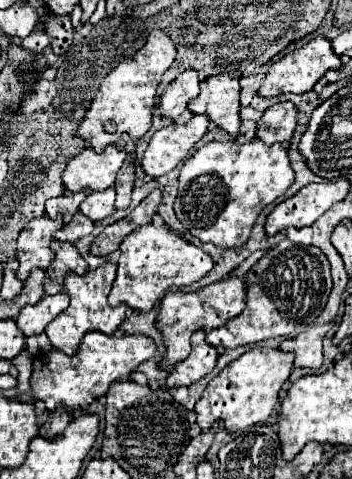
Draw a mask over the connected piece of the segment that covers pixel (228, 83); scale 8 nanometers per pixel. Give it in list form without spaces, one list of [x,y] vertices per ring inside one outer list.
[[[240,70],[228,72],[228,74],[216,74],[200,84],[200,94],[196,100],[190,100],[188,110],[192,114],[206,114],[212,122],[216,122],[220,128],[224,128],[232,138],[236,138],[240,128]]]

